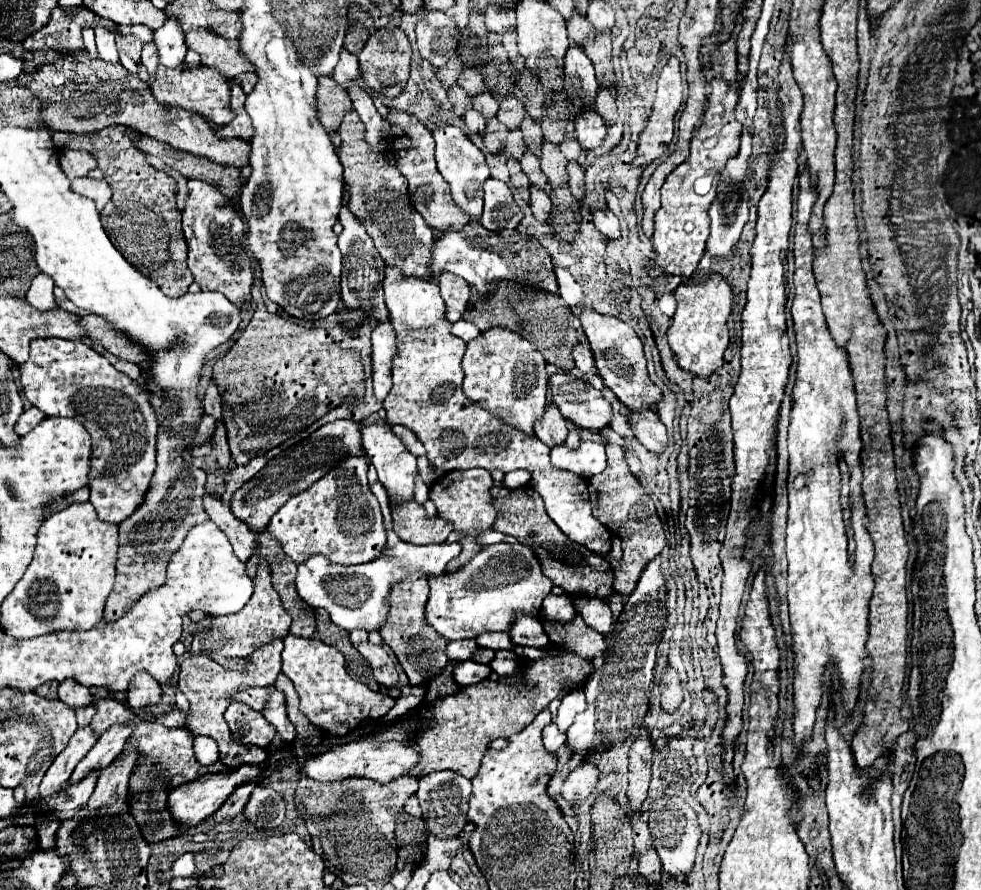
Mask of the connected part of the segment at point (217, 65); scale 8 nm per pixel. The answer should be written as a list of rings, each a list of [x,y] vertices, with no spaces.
[[[201,29],[201,31],[189,31],[185,35],[185,43],[189,49],[201,55],[201,65],[217,69],[229,81],[239,73],[253,71],[253,65],[249,65],[247,59],[241,59],[237,39],[229,41],[215,35],[209,29]]]

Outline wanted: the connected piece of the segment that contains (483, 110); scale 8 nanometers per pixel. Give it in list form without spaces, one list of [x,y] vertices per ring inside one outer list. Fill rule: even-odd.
[[[481,93],[473,97],[473,109],[479,111],[485,119],[493,119],[499,111],[499,101],[491,93]]]

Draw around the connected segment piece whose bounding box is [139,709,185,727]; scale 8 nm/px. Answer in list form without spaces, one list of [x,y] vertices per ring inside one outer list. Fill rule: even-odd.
[[[173,709],[165,715],[161,715],[161,717],[139,717],[139,719],[155,719],[155,721],[161,721],[163,725],[167,725],[167,727],[183,727],[183,723],[185,723],[185,715],[181,715],[179,709]]]

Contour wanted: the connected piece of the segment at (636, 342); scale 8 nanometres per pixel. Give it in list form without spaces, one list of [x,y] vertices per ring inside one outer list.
[[[591,309],[581,311],[581,325],[585,329],[589,343],[591,343],[597,371],[603,377],[605,385],[617,395],[617,399],[621,403],[625,403],[625,407],[631,411],[657,409],[657,405],[663,401],[663,391],[649,379],[643,343],[637,337],[637,333],[621,319],[599,315]]]

